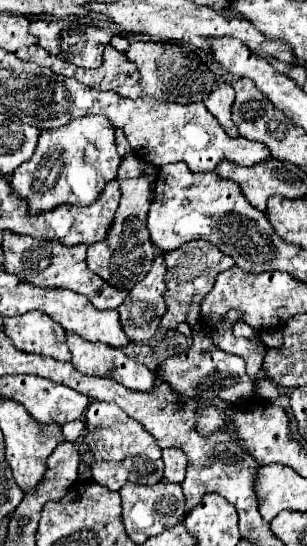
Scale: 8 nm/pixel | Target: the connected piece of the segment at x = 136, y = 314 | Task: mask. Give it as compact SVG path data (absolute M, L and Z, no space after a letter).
M162 249L154 251L154 265L146 279L138 283L130 293L126 303L118 307L120 311L120 323L132 343L146 341L150 339L162 319L162 313L166 313L166 303L164 303L164 273L166 273L166 263L164 263L164 253Z

